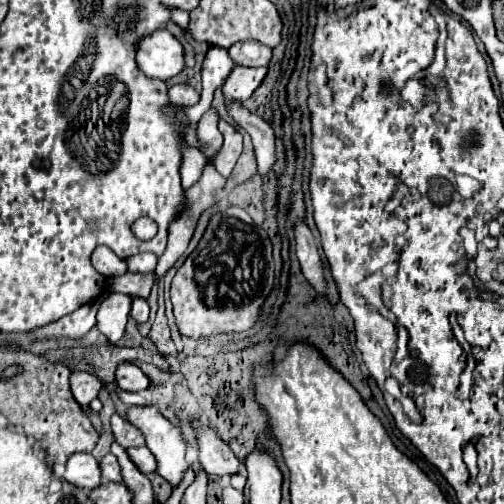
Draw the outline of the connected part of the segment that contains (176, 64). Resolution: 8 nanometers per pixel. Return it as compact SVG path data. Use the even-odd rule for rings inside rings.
M159 29L139 41L137 65L147 77L171 79L185 69L183 45L167 29Z

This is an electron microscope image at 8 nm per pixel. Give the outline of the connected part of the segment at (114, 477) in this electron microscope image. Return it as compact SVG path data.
M105 455L105 459L101 461L101 475L103 475L103 481L115 481L119 483L123 477L121 477L121 467L119 467L119 461L115 459L115 455Z

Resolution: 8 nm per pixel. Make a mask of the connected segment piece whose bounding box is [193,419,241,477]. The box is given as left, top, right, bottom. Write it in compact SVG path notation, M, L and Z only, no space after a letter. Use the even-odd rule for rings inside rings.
M193 419L193 427L199 441L199 463L209 475L229 477L241 471L241 461L235 457L231 447L213 433L213 429L205 427L197 419Z

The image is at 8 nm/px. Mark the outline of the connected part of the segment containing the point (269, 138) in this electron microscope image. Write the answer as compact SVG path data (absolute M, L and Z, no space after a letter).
M231 105L231 115L251 135L255 155L257 155L257 171L259 171L259 175L267 175L277 161L277 155L275 155L277 137L273 133L271 125L265 123L261 117L249 113L241 105Z

